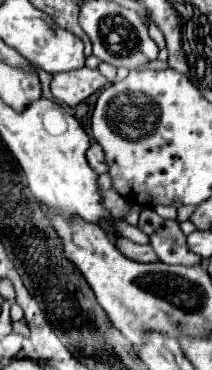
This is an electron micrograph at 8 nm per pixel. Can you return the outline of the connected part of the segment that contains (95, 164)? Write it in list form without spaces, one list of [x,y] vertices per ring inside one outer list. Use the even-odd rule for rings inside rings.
[[[96,142],[90,144],[90,148],[88,148],[88,152],[86,152],[86,160],[88,160],[88,164],[90,164],[90,168],[92,168],[94,172],[98,172],[98,174],[104,174],[104,172],[106,172],[104,152],[102,152],[102,146],[100,146],[100,144],[96,144]]]

